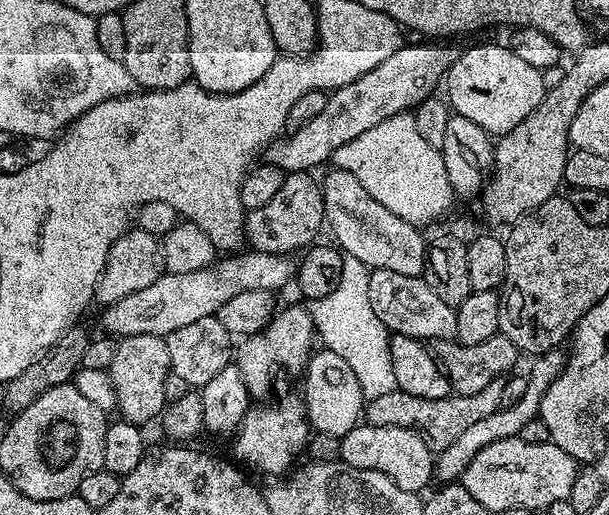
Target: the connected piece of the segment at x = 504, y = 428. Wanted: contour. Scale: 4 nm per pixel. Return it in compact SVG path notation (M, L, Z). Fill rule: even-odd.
M550 352L537 356L533 360L536 362L532 365L532 378L529 379L528 386L524 389L524 394L517 399L516 405L510 406L511 404L509 404L507 407L502 407L498 411L486 415L478 423L470 423L470 427L466 427L461 433L455 434L454 439L456 441L449 440L439 450L438 456L434 461L434 473L437 478L441 477L441 482L455 482L463 474L464 468L470 463L470 459L474 459L474 455L478 455L478 451L482 451L482 447L486 447L490 443L501 441L502 439L518 437L522 431L522 427L526 427L526 423L537 420L542 395L546 391L548 382L552 380L558 369L556 356L555 352Z

